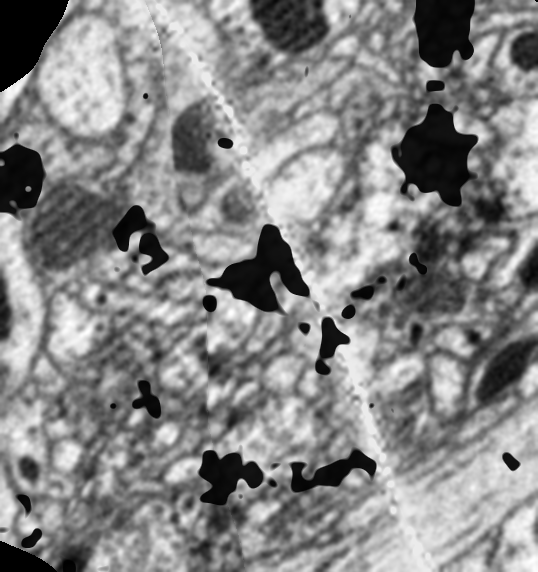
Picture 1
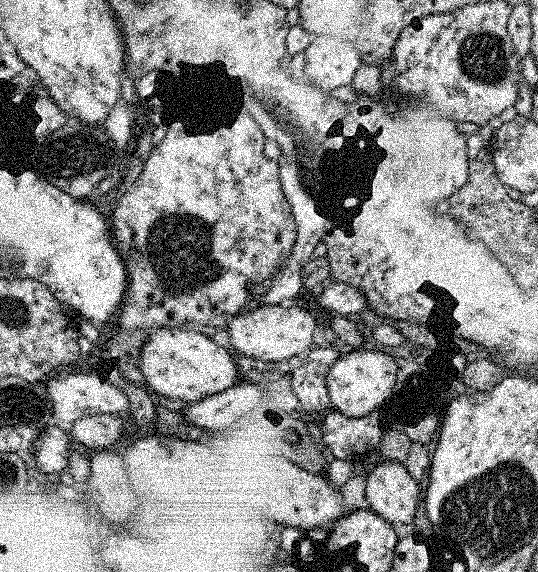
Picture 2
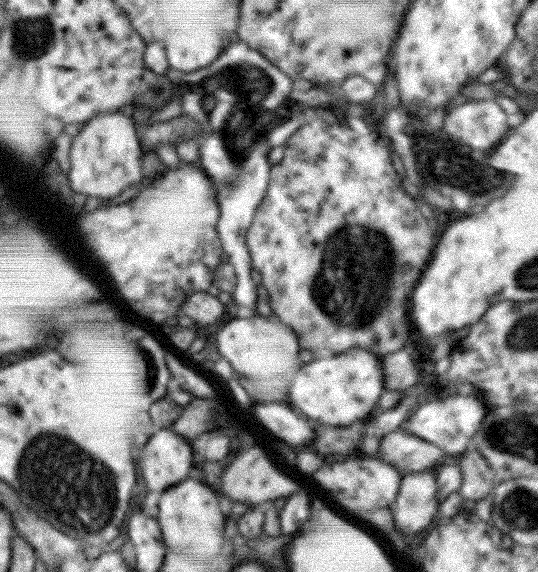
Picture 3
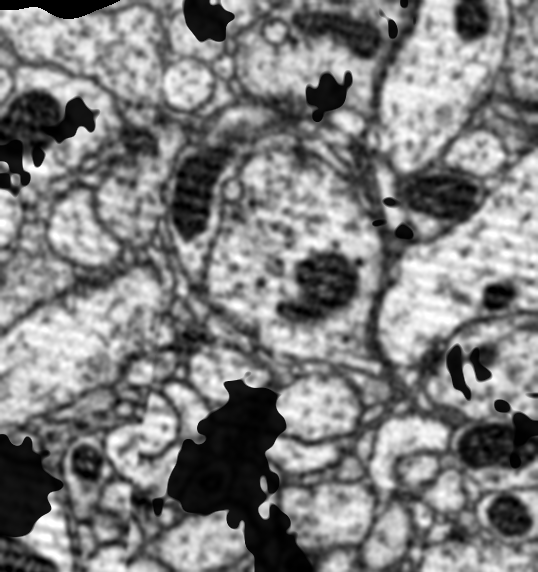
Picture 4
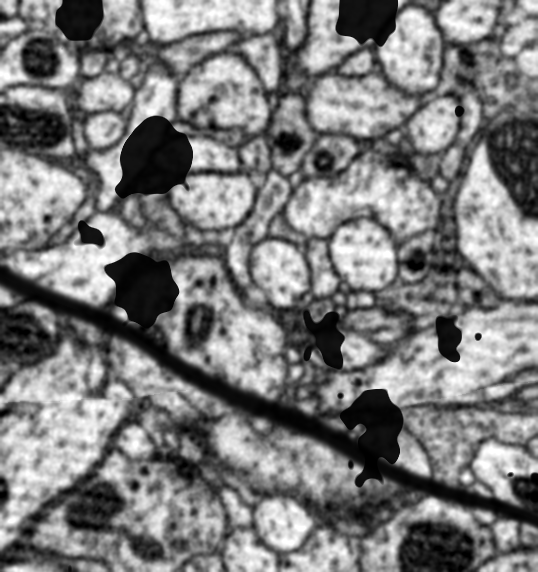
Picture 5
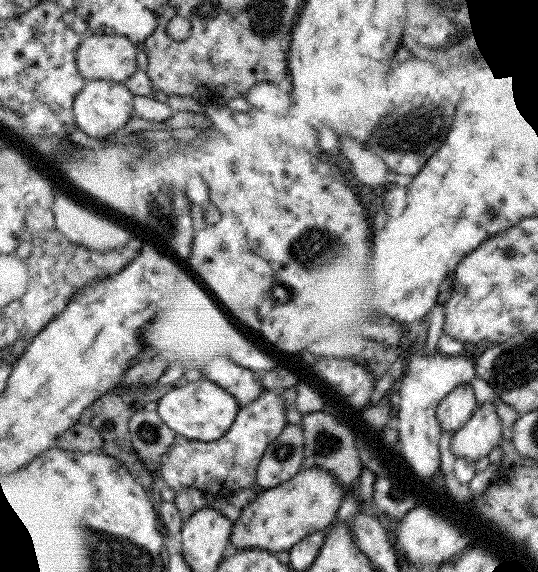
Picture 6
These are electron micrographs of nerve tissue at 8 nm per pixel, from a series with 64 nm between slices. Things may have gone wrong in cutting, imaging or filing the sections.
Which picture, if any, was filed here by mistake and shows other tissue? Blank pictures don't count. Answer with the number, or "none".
1

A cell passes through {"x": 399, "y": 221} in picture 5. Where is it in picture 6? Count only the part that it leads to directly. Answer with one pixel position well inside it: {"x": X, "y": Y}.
{"x": 219, "y": 468}

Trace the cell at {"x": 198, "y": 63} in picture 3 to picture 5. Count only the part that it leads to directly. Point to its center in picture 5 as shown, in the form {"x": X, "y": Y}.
{"x": 280, "y": 523}

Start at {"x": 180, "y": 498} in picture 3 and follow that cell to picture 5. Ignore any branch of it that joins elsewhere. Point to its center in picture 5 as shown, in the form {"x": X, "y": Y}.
{"x": 411, "y": 50}

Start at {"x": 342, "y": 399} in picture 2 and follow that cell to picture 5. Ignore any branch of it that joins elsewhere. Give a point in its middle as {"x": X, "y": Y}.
{"x": 361, "y": 252}

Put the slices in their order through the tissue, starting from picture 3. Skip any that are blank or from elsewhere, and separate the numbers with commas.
3, 2, 4, 6, 5

